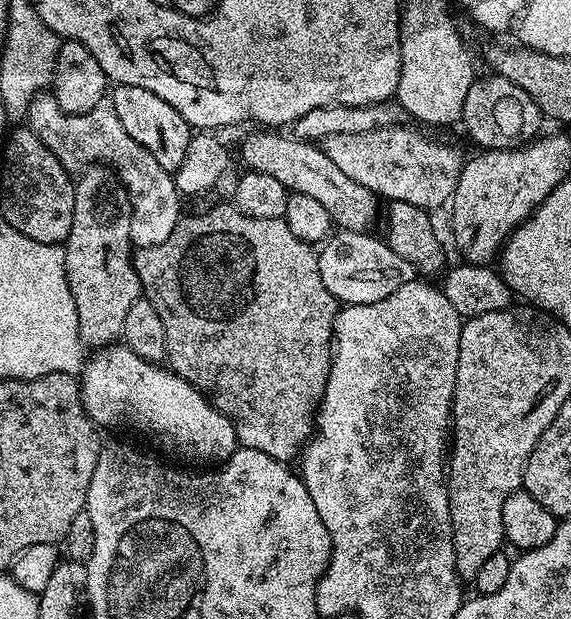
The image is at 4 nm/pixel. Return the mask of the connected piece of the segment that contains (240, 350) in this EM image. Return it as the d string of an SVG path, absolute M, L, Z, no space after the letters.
M230 202L223 203L220 207L219 204L213 205L207 211L191 213L188 216L188 219L187 216L180 218L173 233L169 233L169 237L165 237L161 245L140 247L133 255L142 294L152 303L153 308L157 309L157 314L164 325L167 342L166 362L170 370L177 372L202 395L206 395L207 400L229 420L235 430L239 447L269 453L269 457L273 457L277 462L290 464L291 459L300 458L303 448L307 446L307 441L313 434L315 412L319 409L319 402L323 400L327 374L331 368L335 316L339 314L341 304L331 296L329 289L325 289L321 281L316 248L293 237L286 219L259 220L257 217L245 217L245 213L241 213Z

